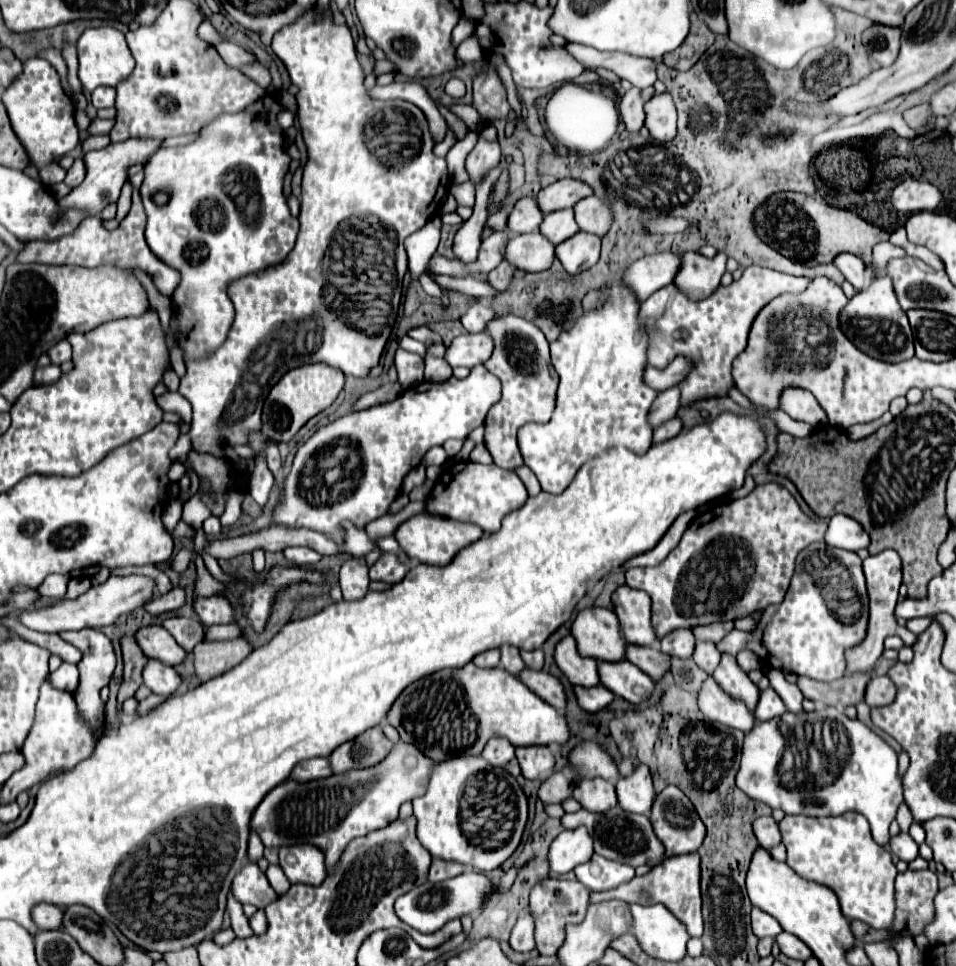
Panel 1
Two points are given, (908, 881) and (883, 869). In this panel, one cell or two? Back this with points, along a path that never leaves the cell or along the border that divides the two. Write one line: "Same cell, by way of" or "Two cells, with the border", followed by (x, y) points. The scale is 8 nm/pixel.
Two cells, with the border (850, 921), (858, 920), (864, 922), (875, 930), (892, 930), (896, 910), (894, 883), (898, 873)

